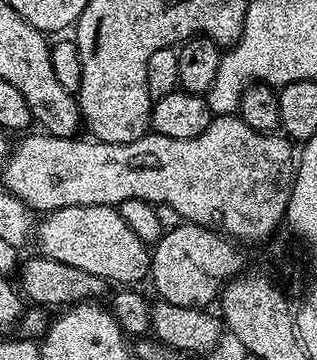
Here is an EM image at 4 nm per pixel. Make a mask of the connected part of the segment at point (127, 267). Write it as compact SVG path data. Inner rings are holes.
M72 206L48 211L36 223L35 242L41 245L40 253L51 260L83 268L91 276L99 276L106 283L133 284L136 278L150 273L151 250L123 220L120 209L111 206Z

